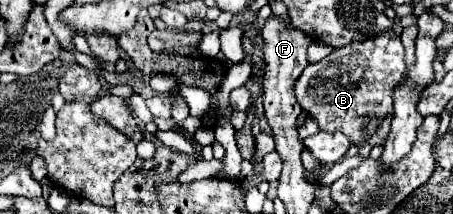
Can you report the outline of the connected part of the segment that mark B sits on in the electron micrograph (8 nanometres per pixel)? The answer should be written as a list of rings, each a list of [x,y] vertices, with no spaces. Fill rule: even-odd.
[[[394,31],[370,37],[344,49],[334,49],[318,63],[310,63],[296,81],[296,99],[322,131],[342,131],[352,137],[352,143],[362,143],[362,129],[372,117],[392,113],[394,87],[400,81],[404,67],[402,41]]]

